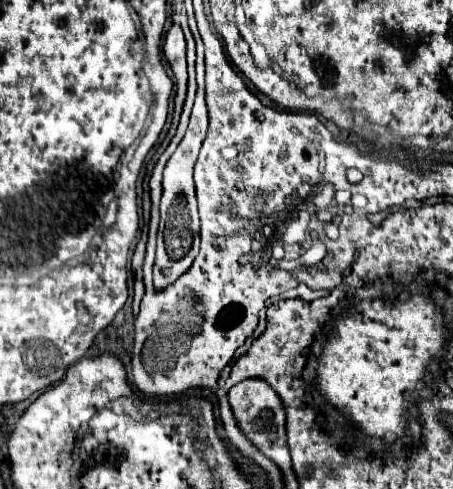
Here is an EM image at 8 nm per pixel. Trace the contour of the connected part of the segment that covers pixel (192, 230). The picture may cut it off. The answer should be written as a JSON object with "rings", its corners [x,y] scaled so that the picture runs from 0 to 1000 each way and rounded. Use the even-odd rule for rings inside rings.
{"rings":[[[415,39],[419,63],[433,80],[433,207],[424,219],[415,268],[406,284],[397,288],[384,317],[371,325],[362,342],[362,366],[358,366],[358,411],[353,411],[353,468],[349,468],[349,509],[344,509],[344,538],[340,538],[340,583],[344,591],[366,591],[375,579],[384,579],[428,534],[442,505],[442,452],[437,452],[437,423],[433,423],[433,395],[428,395],[428,370],[424,370],[424,346],[437,325],[442,297],[455,280],[459,260],[459,227],[450,211],[450,96],[442,67],[433,59],[433,43]]]}

